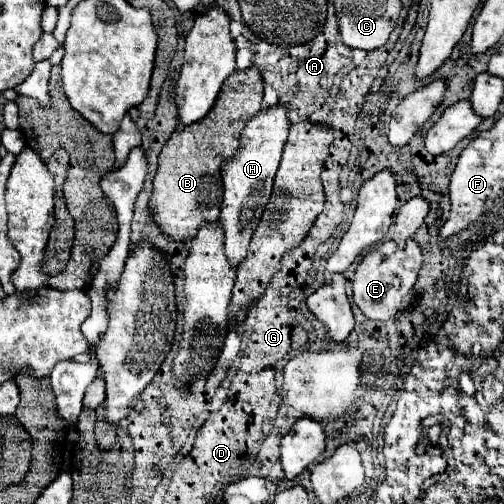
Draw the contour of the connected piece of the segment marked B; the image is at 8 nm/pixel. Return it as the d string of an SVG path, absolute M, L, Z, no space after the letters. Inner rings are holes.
M255 66L233 72L205 118L199 122L173 132L159 156L159 170L153 180L153 194L149 200L149 210L153 214L159 230L175 240L187 242L197 236L197 230L205 222L219 218L219 206L223 196L219 166L223 160L231 158L239 148L239 134L243 126L261 110L263 80Z

